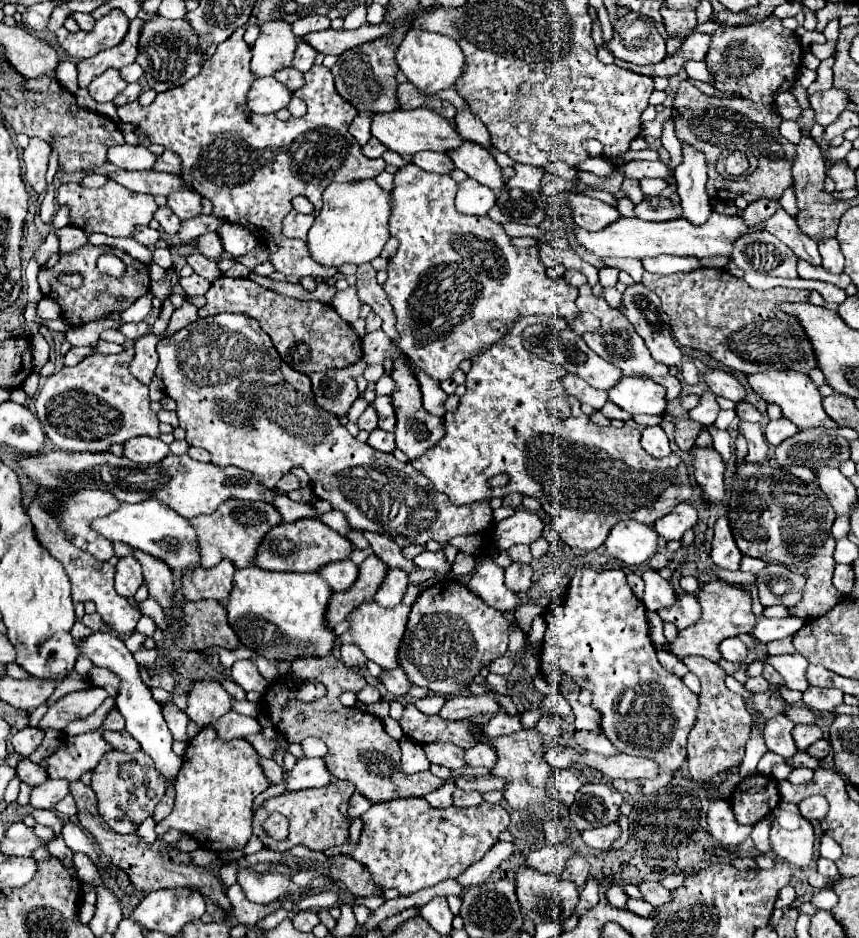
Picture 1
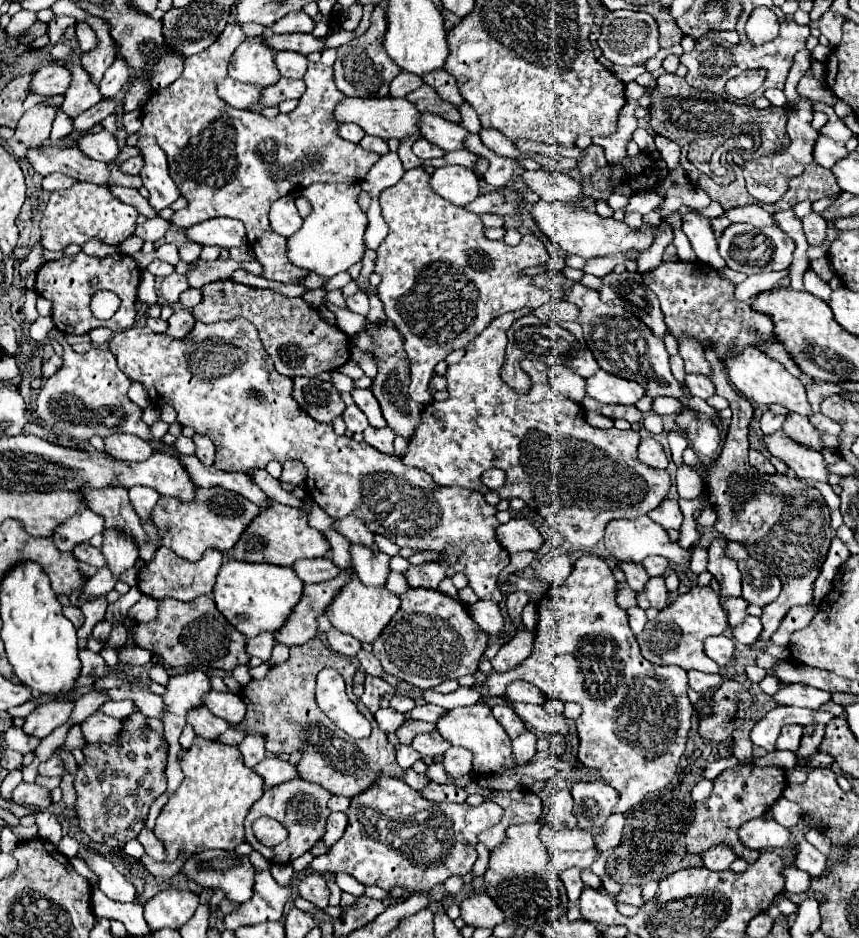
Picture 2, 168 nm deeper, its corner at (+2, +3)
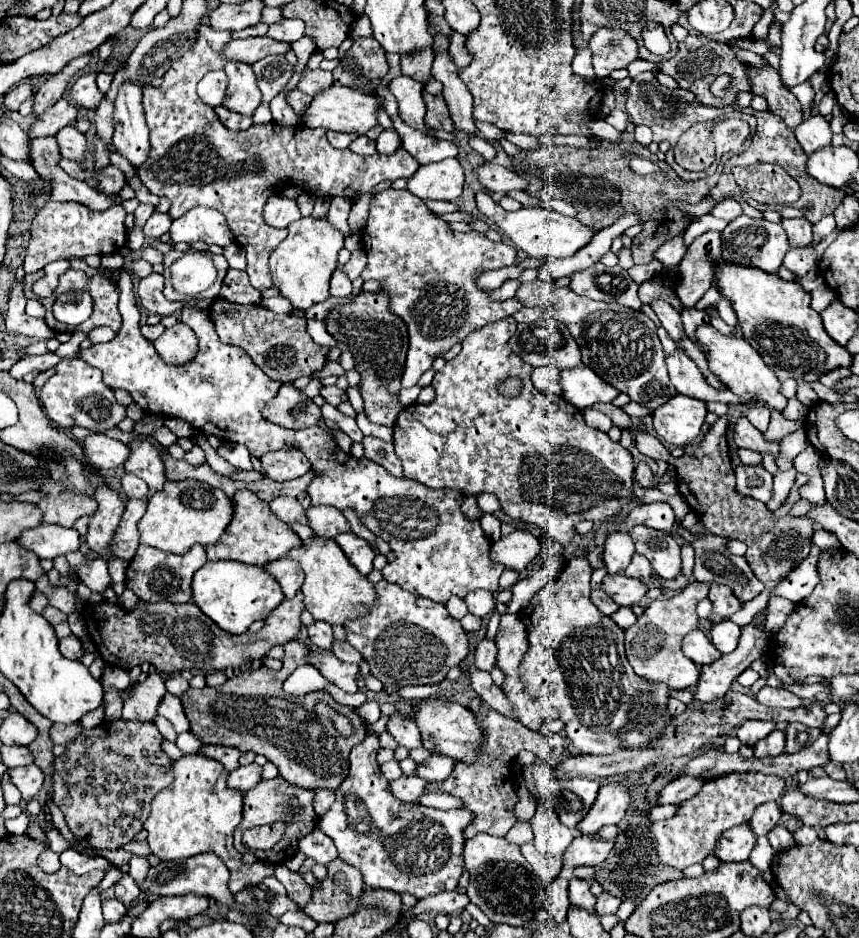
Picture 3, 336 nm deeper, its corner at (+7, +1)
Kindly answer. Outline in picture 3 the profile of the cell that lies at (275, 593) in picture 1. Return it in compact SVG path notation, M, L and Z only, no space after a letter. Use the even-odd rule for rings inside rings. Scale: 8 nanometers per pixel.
M207 561L193 575L193 603L223 631L239 635L249 629L255 619L267 619L267 615L283 601L277 581L257 565L243 565L237 561Z

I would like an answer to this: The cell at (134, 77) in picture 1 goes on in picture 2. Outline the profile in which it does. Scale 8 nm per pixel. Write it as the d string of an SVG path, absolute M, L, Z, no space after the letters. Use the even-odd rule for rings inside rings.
M116 59L112 63L112 67L104 73L104 79L100 81L100 89L104 97L114 97L122 91L122 87L128 83L130 79L130 69L126 65L124 59Z

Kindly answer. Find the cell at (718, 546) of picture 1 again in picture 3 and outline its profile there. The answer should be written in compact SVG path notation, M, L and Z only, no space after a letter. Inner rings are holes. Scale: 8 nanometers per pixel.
M711 583L711 591L709 591L709 599L713 603L713 611L709 615L711 625L717 625L721 621L727 621L735 611L741 609L741 601L729 591L729 587L725 585L717 585Z

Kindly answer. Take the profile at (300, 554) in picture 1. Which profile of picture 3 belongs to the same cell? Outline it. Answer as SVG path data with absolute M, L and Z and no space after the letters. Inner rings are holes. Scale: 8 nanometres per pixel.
M243 489L237 491L233 497L233 517L231 523L227 525L225 533L215 545L207 545L207 559L231 559L231 561L241 561L249 565L265 565L273 559L279 559L287 555L293 547L301 545L301 539L291 531L291 527L283 521L279 521L269 505L261 499L257 499L255 493Z

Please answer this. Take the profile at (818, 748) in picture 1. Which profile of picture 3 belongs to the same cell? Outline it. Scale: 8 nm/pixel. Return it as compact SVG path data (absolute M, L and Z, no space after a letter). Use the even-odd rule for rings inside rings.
M789 723L785 729L785 753L797 753L809 747L819 735L821 731L813 731L803 723Z

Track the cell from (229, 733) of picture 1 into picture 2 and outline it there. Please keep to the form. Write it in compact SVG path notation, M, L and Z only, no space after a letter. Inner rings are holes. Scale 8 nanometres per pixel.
M208 707L194 709L194 713L190 713L188 717L188 723L194 727L196 735L208 737L208 739L218 739L226 729L232 727L226 719L216 717Z

